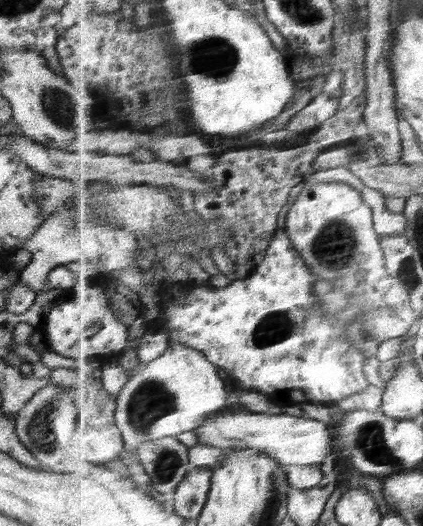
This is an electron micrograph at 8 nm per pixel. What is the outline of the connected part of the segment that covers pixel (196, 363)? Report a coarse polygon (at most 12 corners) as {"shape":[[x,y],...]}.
{"shape":[[204,351],[139,365],[118,397],[126,450],[196,431],[228,405]]}

